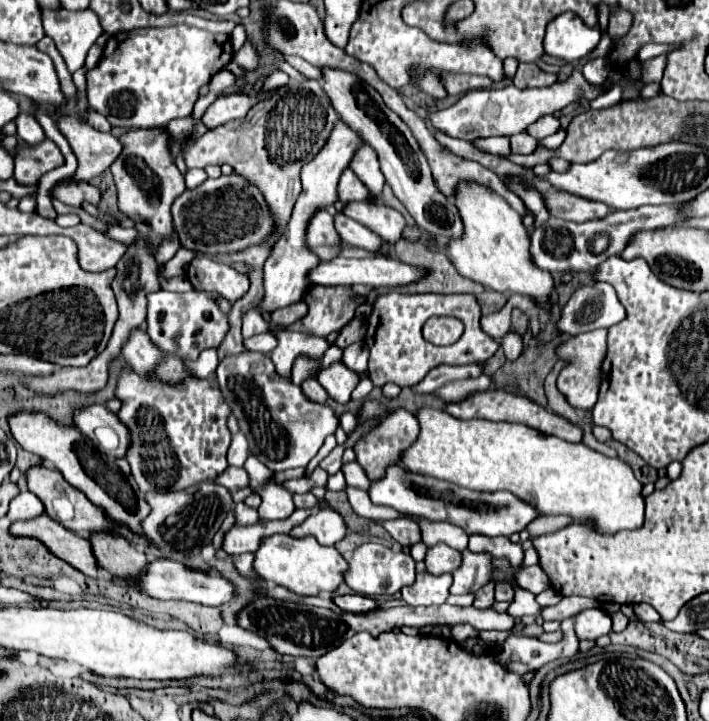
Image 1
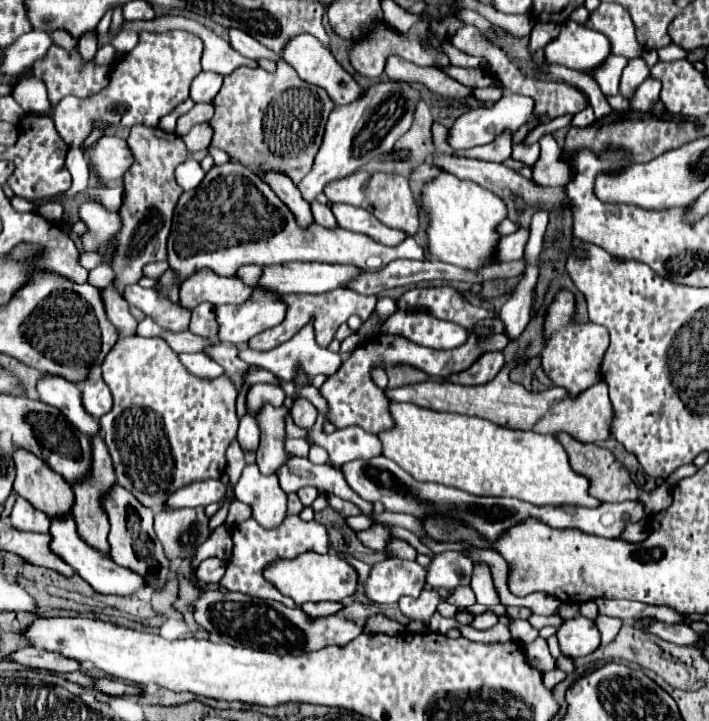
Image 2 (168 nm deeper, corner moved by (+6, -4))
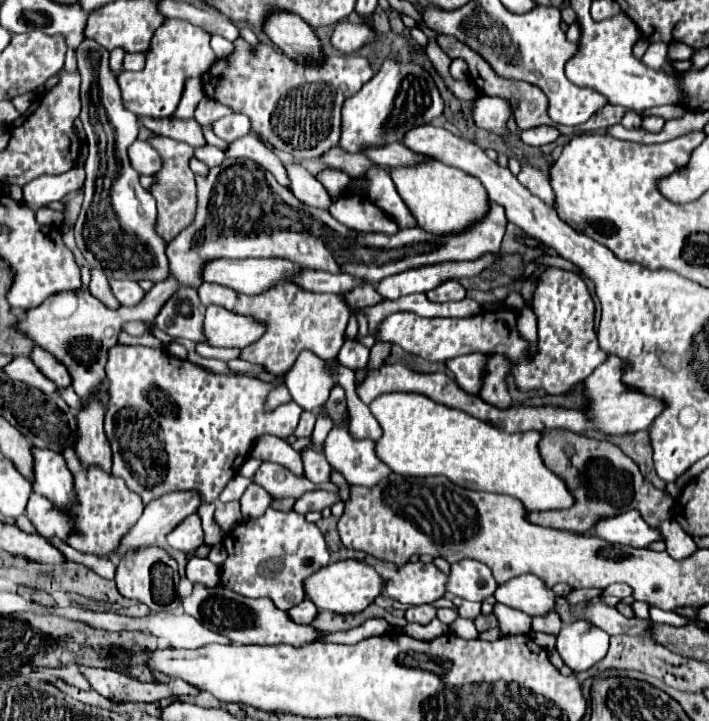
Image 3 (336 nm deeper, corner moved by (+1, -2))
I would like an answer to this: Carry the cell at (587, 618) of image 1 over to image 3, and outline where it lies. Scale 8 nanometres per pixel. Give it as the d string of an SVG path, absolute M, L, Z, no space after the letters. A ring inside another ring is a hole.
M564 625L556 639L556 651L566 667L574 673L588 671L606 653L610 637L602 629L590 629L590 625Z

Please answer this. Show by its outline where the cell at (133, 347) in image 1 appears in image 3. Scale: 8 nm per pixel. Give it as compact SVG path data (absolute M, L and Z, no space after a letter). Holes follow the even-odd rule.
M92 269L92 281L90 281L88 291L90 291L96 299L100 299L106 307L110 307L110 309L118 309L118 307L120 307L118 301L116 301L116 297L110 293L106 275L104 275L100 269Z

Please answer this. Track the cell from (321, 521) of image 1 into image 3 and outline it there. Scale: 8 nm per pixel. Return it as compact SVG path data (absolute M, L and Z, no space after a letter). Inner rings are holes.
M266 509L258 519L240 523L224 537L228 553L220 567L220 585L244 597L270 597L282 611L298 605L304 597L304 581L330 563L322 531L294 511Z

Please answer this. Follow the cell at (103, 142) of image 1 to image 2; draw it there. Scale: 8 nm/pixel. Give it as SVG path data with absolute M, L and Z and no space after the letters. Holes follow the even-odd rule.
M105 135L97 139L93 145L83 149L83 153L89 161L89 171L97 183L121 179L121 175L129 169L129 163L133 163L133 155L127 143L115 135Z

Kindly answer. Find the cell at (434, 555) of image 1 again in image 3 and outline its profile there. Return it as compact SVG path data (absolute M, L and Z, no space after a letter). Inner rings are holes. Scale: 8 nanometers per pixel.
M464 559L458 563L452 563L450 571L450 585L448 591L456 597L462 597L466 601L478 601L492 597L498 589L498 583L494 581L488 565L482 565L474 559Z

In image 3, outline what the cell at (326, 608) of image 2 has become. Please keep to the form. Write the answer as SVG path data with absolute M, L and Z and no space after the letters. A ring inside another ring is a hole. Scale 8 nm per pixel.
M304 599L302 603L298 603L292 609L288 609L288 617L294 623L300 623L300 625L310 625L312 619L316 617L316 613L318 613L318 609L314 607L314 603L310 599Z

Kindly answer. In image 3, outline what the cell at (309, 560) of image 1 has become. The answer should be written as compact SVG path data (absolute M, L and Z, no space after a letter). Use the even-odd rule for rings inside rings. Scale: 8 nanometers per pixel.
M348 559L348 561L338 561L328 565L326 569L320 569L306 581L306 595L312 599L312 603L318 609L328 609L338 615L354 615L364 611L378 595L382 595L384 589L384 579L378 575L378 571L362 561Z

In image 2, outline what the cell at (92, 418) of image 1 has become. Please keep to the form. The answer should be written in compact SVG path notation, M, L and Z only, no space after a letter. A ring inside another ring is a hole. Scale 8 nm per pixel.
M45 375L41 383L37 383L39 401L57 407L81 433L89 435L91 439L99 435L99 421L91 417L81 401L81 389L57 375Z

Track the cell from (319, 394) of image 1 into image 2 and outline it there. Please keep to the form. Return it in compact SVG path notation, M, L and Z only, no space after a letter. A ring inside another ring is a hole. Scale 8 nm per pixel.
M297 397L293 401L293 407L291 407L291 417L295 421L295 425L303 427L303 429L309 429L315 425L315 419L317 419L317 409L313 407L311 401L307 401L305 397Z

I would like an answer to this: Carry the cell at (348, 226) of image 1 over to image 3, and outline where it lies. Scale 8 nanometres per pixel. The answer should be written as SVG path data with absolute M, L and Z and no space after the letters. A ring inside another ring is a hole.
M284 163L288 181L290 181L290 191L294 193L294 197L298 201L304 201L306 205L312 207L320 207L320 209L328 209L332 199L326 193L326 189L322 187L322 183L302 165L302 163Z

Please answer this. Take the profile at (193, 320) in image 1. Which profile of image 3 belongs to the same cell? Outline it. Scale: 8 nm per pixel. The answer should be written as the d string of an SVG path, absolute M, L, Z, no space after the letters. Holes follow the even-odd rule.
M112 279L110 289L112 289L114 297L120 301L120 305L136 305L144 297L144 291L136 281Z

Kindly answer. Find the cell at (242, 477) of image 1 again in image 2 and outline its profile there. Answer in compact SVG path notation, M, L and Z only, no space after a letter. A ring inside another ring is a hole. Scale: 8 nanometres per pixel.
M207 479L201 483L193 483L189 487L183 487L181 491L173 493L167 499L169 507L199 507L217 503L223 499L227 487L219 479Z

